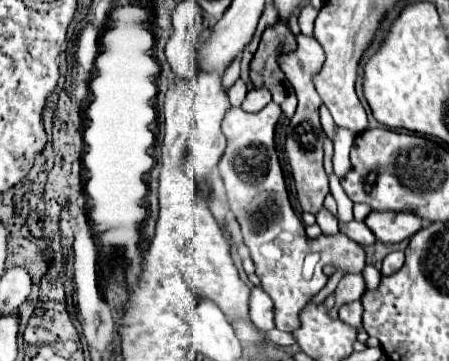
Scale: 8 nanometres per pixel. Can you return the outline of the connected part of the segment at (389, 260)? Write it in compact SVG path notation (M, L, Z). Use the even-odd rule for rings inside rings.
M391 252L391 254L383 260L381 276L391 276L391 274L395 274L397 270L401 270L403 260L405 260L405 254L403 254L403 252Z

